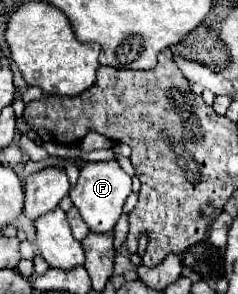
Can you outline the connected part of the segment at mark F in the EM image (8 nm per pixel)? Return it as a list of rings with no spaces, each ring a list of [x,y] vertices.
[[[111,159],[85,163],[83,169],[79,171],[77,183],[69,191],[69,197],[93,233],[107,233],[115,227],[117,219],[121,217],[123,203],[129,197],[129,193],[131,193],[131,177],[121,169],[121,165],[115,159]]]

